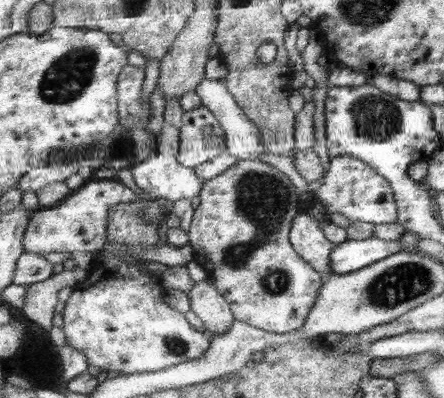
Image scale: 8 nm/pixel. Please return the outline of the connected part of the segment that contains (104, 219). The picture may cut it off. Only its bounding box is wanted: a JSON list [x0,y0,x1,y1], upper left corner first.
[23,178,136,255]

